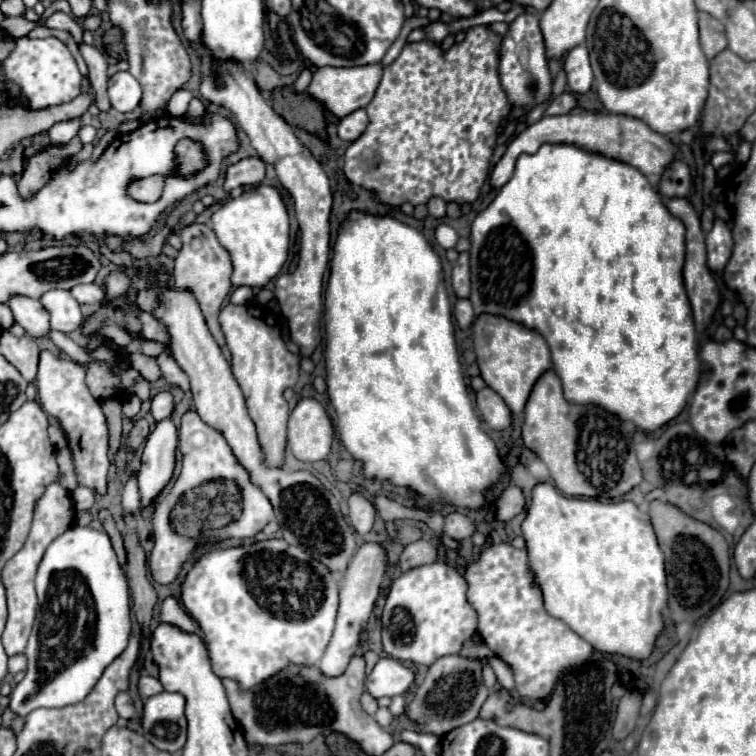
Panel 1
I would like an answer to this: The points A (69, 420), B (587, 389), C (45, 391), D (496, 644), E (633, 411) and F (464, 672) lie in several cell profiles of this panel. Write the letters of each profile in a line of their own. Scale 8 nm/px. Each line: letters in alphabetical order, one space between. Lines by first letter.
A C
B E
D
F

